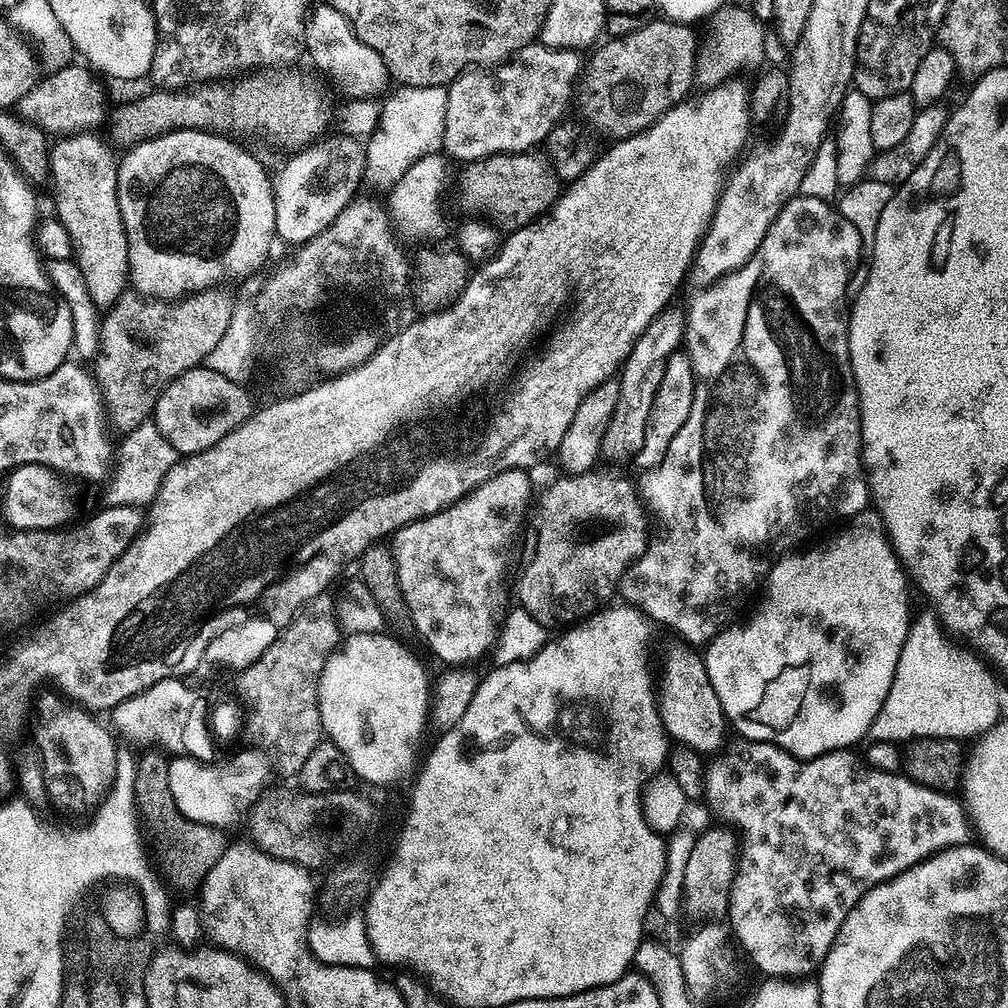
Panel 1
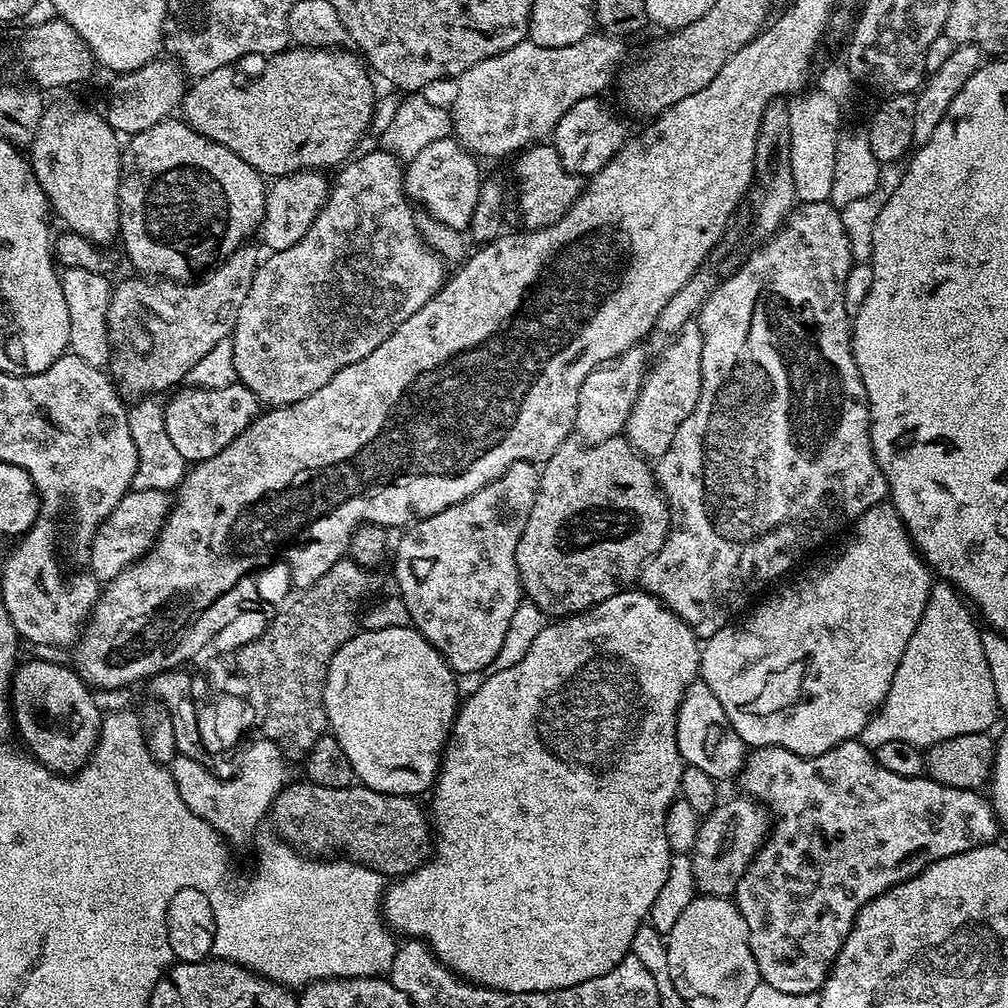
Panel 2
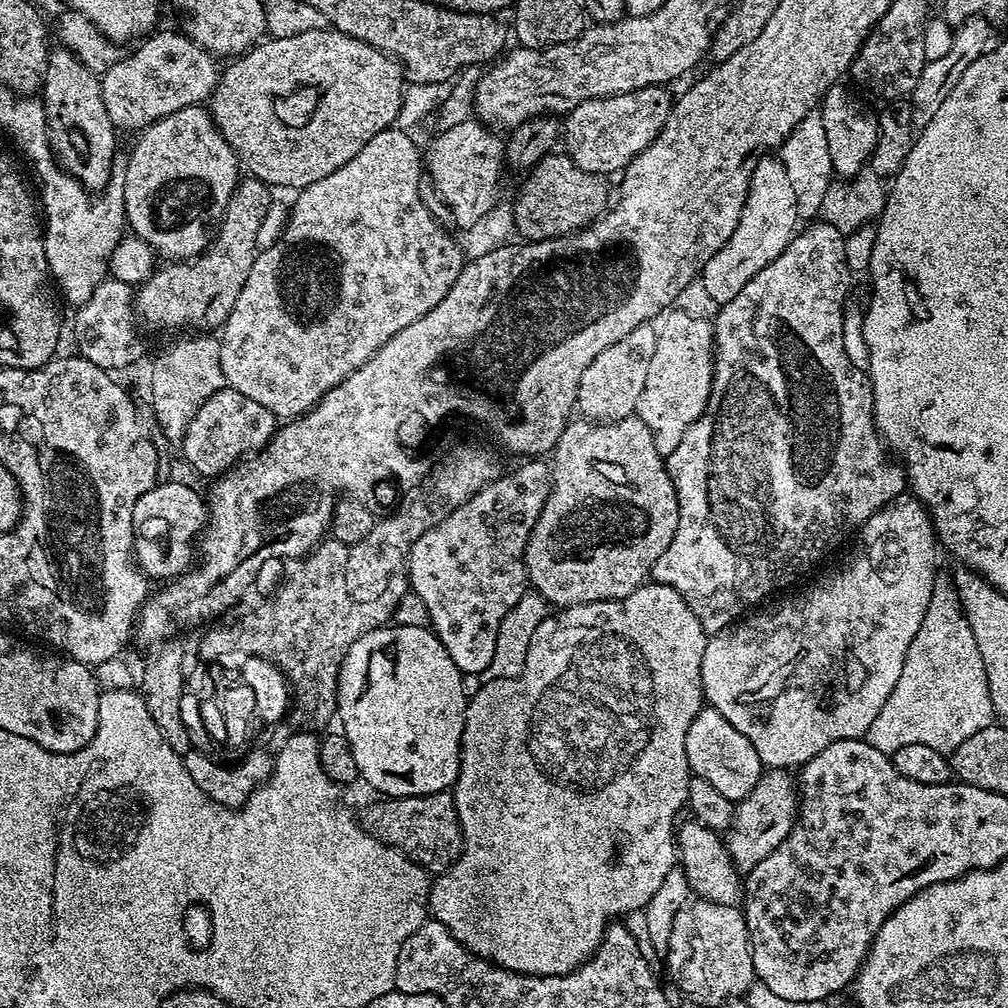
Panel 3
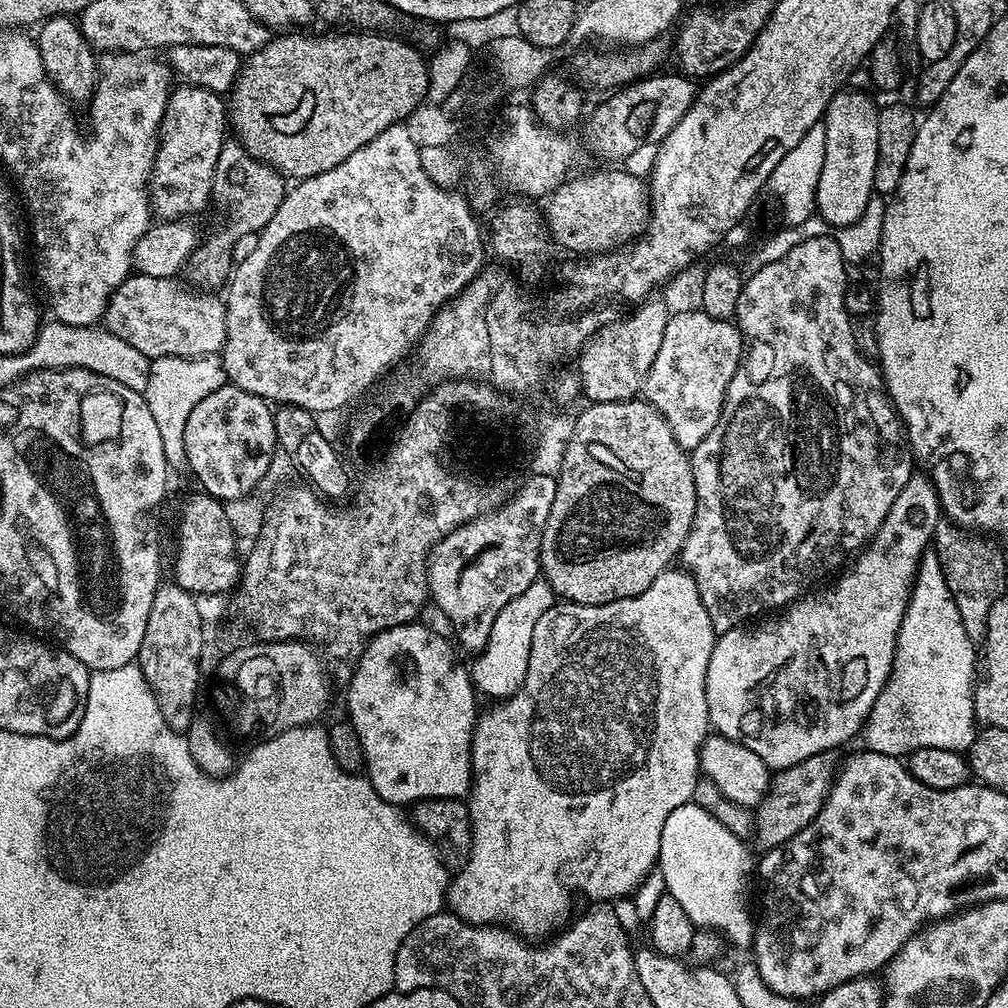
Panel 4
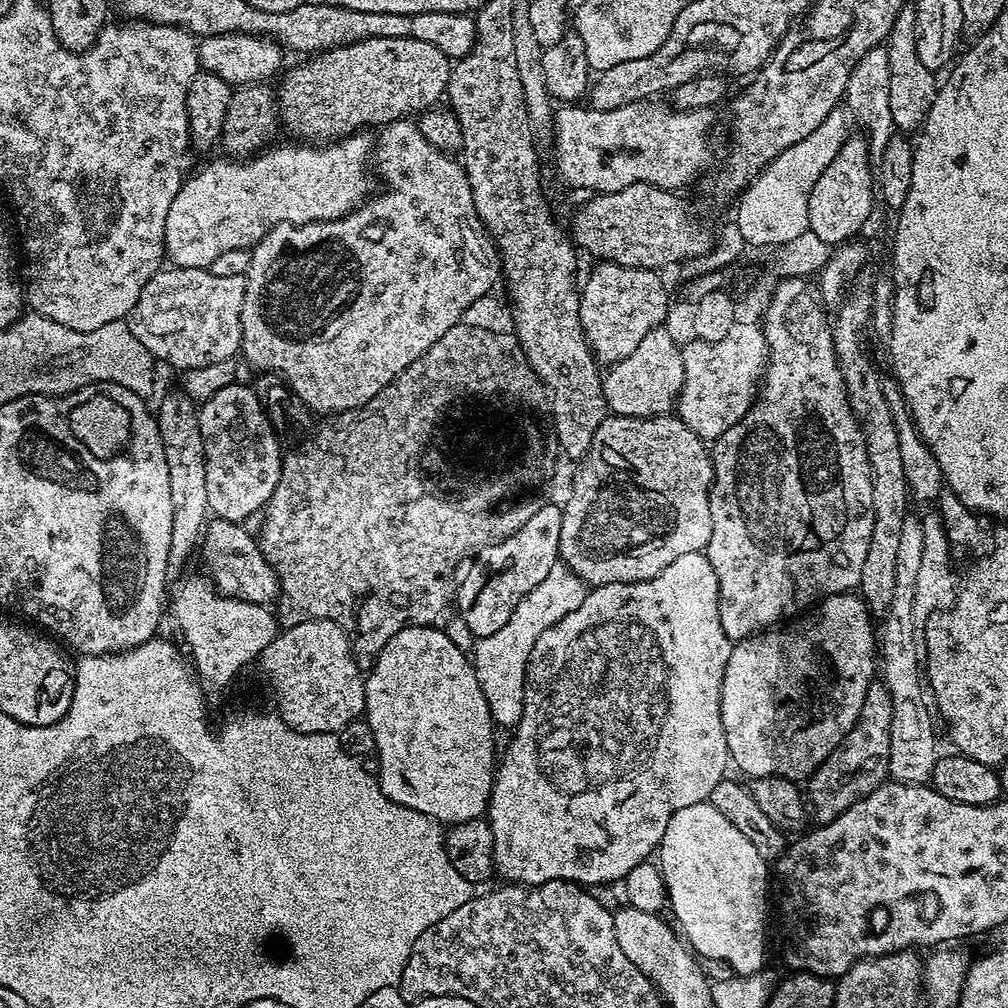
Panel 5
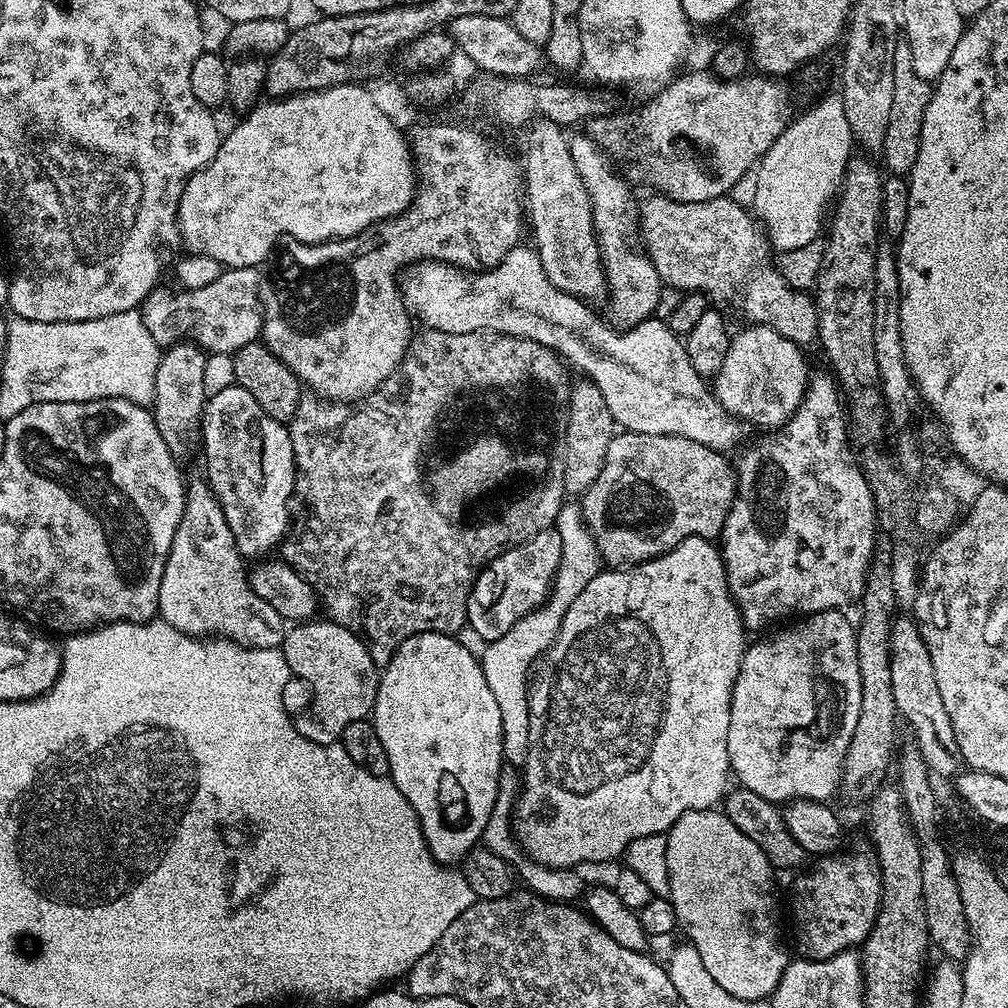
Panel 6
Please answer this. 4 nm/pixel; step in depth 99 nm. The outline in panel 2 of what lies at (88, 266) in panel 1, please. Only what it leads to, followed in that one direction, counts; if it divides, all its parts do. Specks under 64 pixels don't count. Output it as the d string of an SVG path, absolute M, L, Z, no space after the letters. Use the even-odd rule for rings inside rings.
M60 94L57 100L49 99L44 106L42 122L36 131L36 137L30 145L30 163L32 172L38 178L42 190L48 196L53 213L65 220L73 232L82 234L92 244L108 246L120 235L120 158L122 140L115 130L108 125L107 119L92 108L79 104L72 96Z

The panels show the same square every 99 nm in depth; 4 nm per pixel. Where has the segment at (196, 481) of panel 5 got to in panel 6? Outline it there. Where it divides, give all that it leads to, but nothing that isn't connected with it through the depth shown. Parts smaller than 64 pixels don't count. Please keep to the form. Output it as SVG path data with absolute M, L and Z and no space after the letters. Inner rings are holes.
M181 342L163 349L158 362L158 374L154 378L154 398L150 411L162 440L172 456L183 458L191 444L191 436L195 435L204 415L206 393L206 362L208 356L203 348L191 342Z

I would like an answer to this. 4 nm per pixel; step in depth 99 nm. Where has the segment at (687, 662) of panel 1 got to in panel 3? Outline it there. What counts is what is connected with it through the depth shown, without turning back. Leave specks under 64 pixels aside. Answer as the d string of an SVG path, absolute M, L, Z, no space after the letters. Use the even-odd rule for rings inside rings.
M711 706L701 707L694 722L690 722L690 730L686 730L686 758L692 776L706 778L706 782L713 784L725 798L733 802L744 800L746 794L754 790L762 775L758 750L754 750L752 743L742 734L738 734L738 730L734 730L734 726L730 726L730 722L726 722L726 718L722 718L722 714L718 714L718 710Z

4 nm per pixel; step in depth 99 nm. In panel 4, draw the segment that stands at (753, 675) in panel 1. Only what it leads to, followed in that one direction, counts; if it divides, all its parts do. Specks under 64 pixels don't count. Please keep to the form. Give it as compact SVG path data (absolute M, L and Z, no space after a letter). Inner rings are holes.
M913 471L910 482L906 482L906 486L902 486L902 494L898 494L898 498L894 498L894 506L890 506L882 526L878 526L878 530L872 535L870 543L855 557L855 560L857 559L856 565L845 576L837 575L835 577L837 580L833 584L825 583L820 586L825 586L825 588L817 587L815 590L805 592L799 600L791 606L785 607L777 615L781 615L777 620L761 619L759 622L752 622L747 626L731 628L719 633L706 674L706 702L708 703L708 719L711 727L719 735L737 740L742 746L754 750L754 754L758 754L758 758L762 758L762 762L766 762L769 769L772 770L789 768L819 752L831 752L839 749L839 744L846 743L855 732L857 735L863 729L875 700L888 682L888 676L891 674L892 663L895 658L896 639L899 636L899 628L902 626L908 600L911 598L911 587L915 582L916 569L919 566L921 556L933 543L935 526L941 518L942 505L940 495L936 493L936 483L931 476L923 471Z

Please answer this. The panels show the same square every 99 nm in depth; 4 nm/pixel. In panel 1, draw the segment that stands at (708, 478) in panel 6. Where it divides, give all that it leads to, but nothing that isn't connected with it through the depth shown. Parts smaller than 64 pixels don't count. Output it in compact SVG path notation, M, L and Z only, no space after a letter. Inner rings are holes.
M600 470L583 472L581 476L564 474L561 477L561 480L554 481L544 492L544 498L540 504L541 524L536 532L536 553L533 554L532 561L525 566L524 573L520 576L520 600L518 600L519 607L524 608L530 614L530 618L534 618L542 627L549 630L560 630L565 626L571 626L605 607L611 601L608 599L617 595L622 574L648 549L650 539L650 520L640 499L637 485L633 481L631 484L620 476L603 476Z

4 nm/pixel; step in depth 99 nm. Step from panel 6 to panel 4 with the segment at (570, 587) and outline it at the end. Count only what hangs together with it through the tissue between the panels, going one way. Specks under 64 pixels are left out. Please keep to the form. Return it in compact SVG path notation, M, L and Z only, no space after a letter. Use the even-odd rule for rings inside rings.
M537 578L533 584L526 586L518 598L510 598L502 610L498 610L498 618L494 618L494 626L490 626L490 638L486 646L475 653L473 664L470 664L472 687L481 697L493 696L493 701L508 699L522 686L526 678L526 670L530 662L530 642L534 642L534 626L538 618L546 614L558 597L547 580Z

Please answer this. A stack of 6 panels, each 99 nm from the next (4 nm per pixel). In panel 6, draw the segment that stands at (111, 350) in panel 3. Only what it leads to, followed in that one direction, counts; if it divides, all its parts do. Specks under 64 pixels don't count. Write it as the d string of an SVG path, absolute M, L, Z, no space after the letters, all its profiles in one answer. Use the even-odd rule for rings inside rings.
M230 268L221 271L210 286L171 292L165 286L153 288L142 305L146 328L161 346L184 341L200 345L205 353L236 353L247 344L257 343L264 330L264 309L260 307L262 276L256 268Z

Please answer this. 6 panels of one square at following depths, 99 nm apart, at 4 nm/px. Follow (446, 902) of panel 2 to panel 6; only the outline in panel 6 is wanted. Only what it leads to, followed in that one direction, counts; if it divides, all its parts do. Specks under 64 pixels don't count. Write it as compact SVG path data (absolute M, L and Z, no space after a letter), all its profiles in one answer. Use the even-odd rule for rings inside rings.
M701 536L686 538L681 544L674 546L666 554L655 556L653 560L644 560L641 564L635 566L616 566L611 570L601 570L597 572L594 578L590 578L590 582L586 582L586 590L582 590L582 594L578 594L578 598L574 598L574 602L570 602L570 610L566 610L566 614L562 618L562 626L558 630L556 641L540 657L528 681L530 750L528 751L527 762L522 765L522 787L516 798L514 813L514 835L519 841L519 845L523 851L546 867L579 869L588 863L606 862L607 860L615 861L617 858L623 857L628 851L628 844L630 842L634 842L638 838L658 836L667 833L668 829L674 826L674 822L678 822L678 818L682 814L693 812L694 810L702 810L703 808L709 810L715 809L723 801L730 788L730 783L728 784L728 780L730 781L730 769L728 767L728 751L726 750L726 734L730 734L730 702L732 701L732 691L734 690L734 682L740 673L742 658L744 657L746 647L744 635L746 635L744 620L740 617L738 606L735 600L732 599L732 591L728 588L726 566L724 565L724 559L720 557L719 547L713 541L702 539Z

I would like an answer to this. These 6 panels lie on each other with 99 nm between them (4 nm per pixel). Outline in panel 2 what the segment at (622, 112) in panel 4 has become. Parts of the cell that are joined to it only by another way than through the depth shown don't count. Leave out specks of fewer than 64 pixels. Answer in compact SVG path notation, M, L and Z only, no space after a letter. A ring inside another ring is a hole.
M599 97L580 99L559 119L550 138L566 170L581 178L590 178L612 160L628 138L621 120L601 102Z

